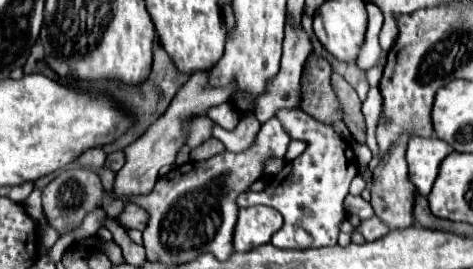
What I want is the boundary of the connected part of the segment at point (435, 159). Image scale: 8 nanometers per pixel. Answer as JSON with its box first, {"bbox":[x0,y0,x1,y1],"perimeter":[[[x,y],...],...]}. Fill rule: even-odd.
{"bbox":[406,139,454,197],"perimeter":[[[422,139],[422,141],[408,141],[406,161],[408,161],[408,175],[410,181],[416,185],[418,193],[426,197],[436,181],[440,163],[452,153],[454,149],[442,139]]]}

